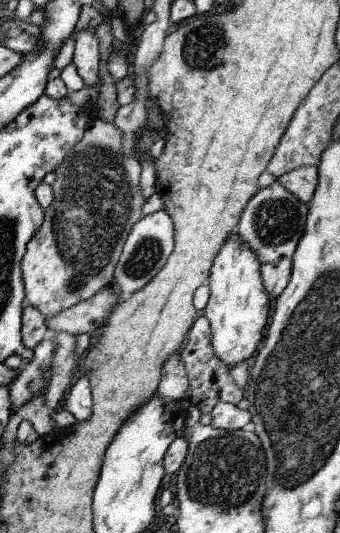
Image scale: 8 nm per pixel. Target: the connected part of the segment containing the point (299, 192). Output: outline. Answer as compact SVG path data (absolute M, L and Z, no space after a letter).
M305 165L281 175L277 180L285 187L285 190L309 205L317 190L318 178L318 167Z

